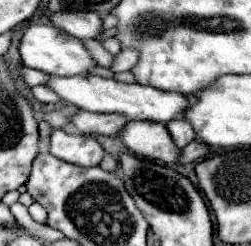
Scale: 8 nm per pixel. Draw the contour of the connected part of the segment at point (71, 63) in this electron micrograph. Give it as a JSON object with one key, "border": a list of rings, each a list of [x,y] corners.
{"border":[[[30,24],[24,30],[24,36],[20,40],[20,54],[22,54],[24,66],[42,70],[46,74],[56,74],[56,76],[86,76],[98,66],[90,56],[90,52],[84,48],[82,40],[68,36],[60,28],[48,26],[48,24]]]}

